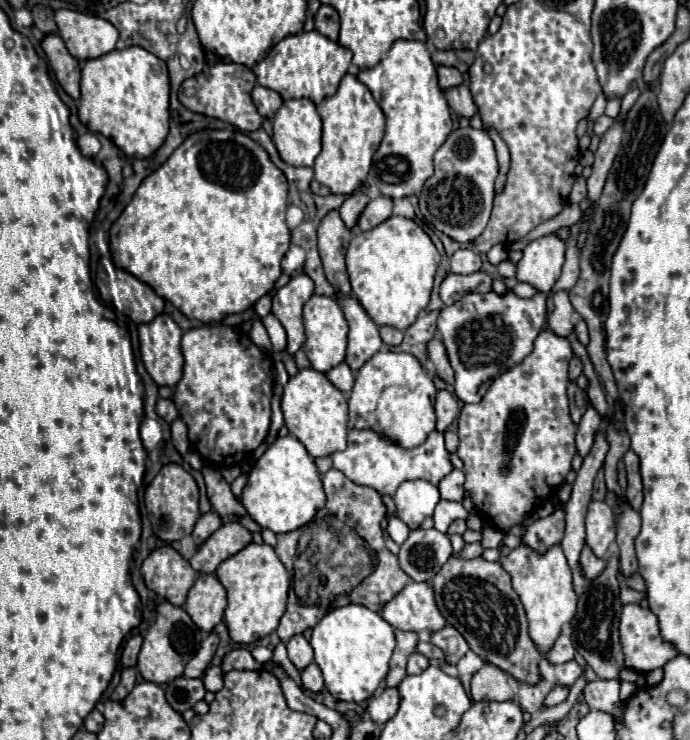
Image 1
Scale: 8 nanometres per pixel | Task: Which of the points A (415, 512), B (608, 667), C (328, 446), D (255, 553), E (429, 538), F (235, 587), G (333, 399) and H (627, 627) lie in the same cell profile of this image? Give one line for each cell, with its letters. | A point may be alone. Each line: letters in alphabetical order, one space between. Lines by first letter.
A
B
C G
D F
E
H

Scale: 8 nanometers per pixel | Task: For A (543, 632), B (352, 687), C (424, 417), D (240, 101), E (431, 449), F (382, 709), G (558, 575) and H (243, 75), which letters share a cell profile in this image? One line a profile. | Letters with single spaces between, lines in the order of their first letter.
A G
B
C
D H
E
F

